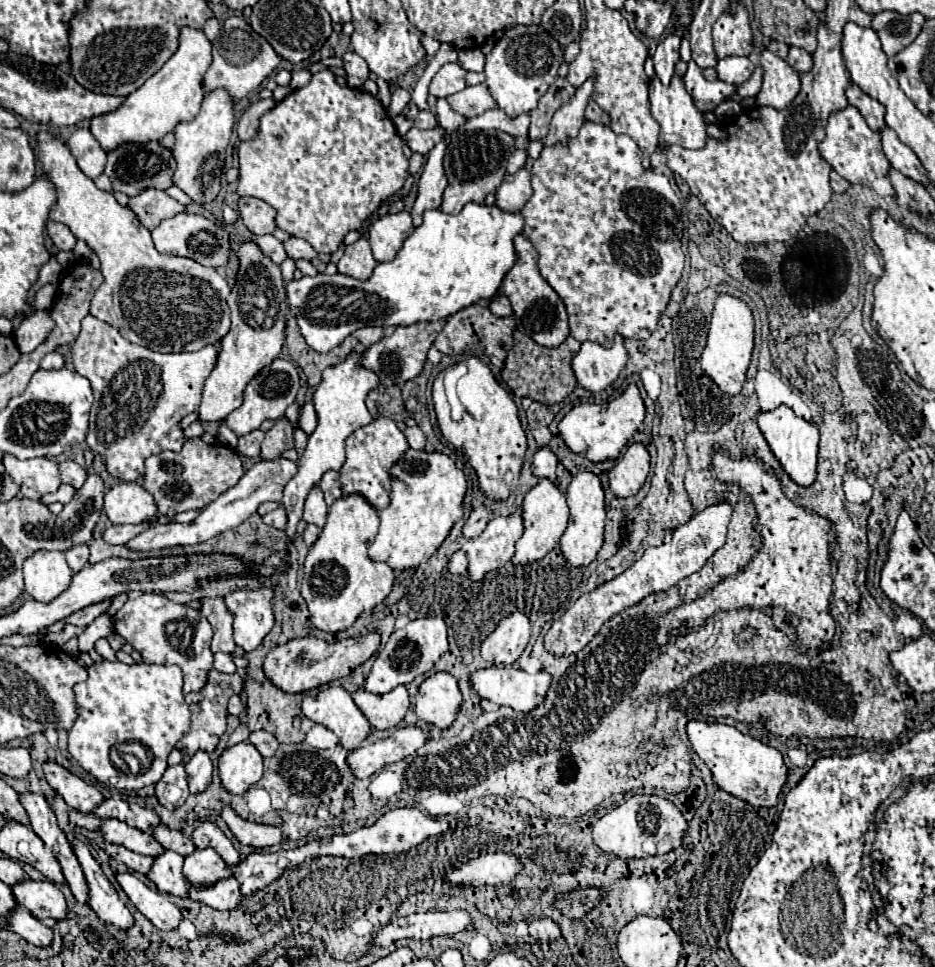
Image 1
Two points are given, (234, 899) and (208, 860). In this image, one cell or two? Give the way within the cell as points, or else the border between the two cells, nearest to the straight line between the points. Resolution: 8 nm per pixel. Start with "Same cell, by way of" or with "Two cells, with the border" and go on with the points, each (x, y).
Two cells, with the border (189, 883), (205, 886), (213, 885), (214, 883), (216, 883), (216, 881), (231, 876)

